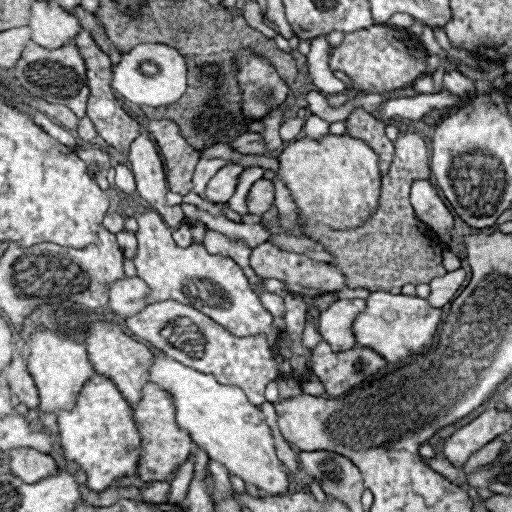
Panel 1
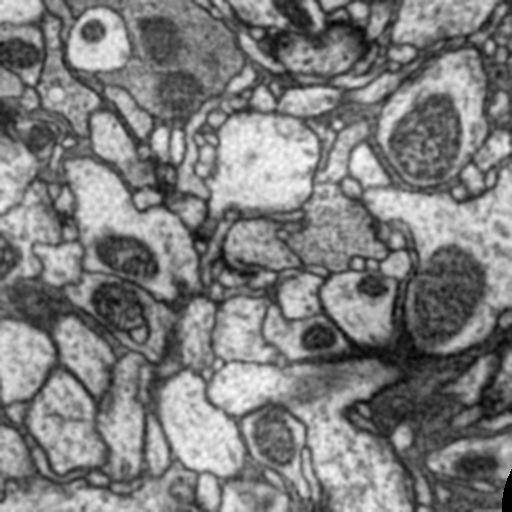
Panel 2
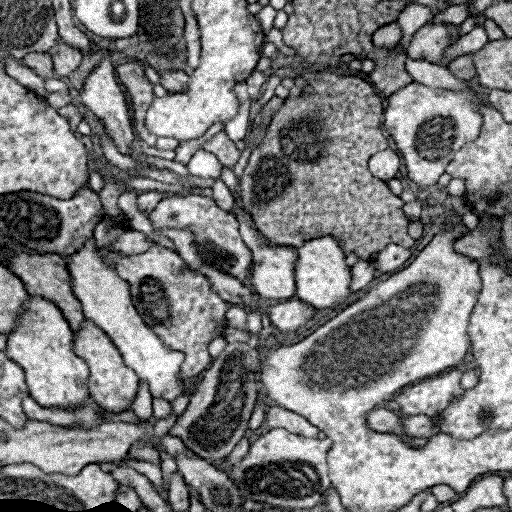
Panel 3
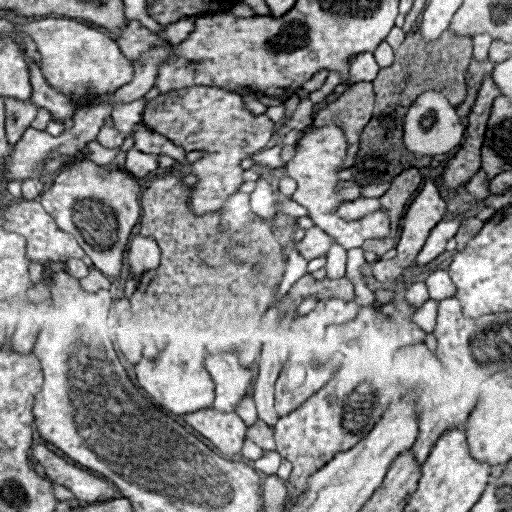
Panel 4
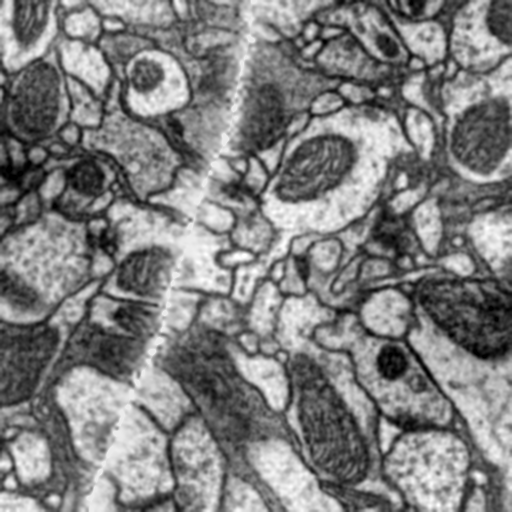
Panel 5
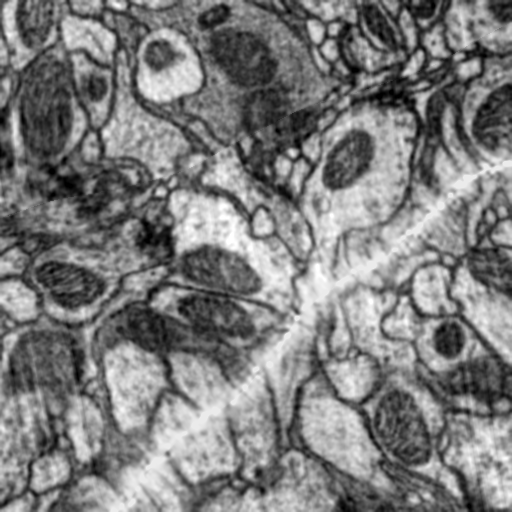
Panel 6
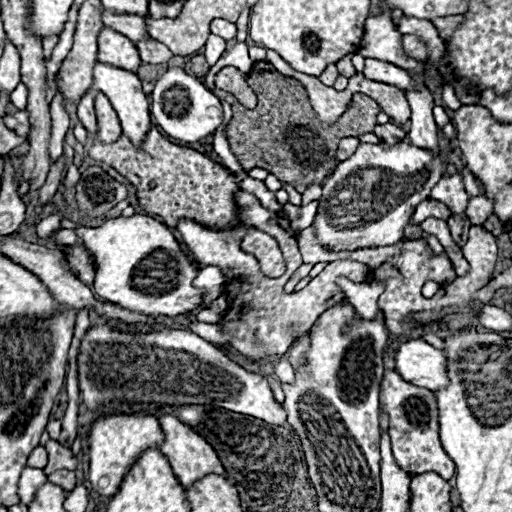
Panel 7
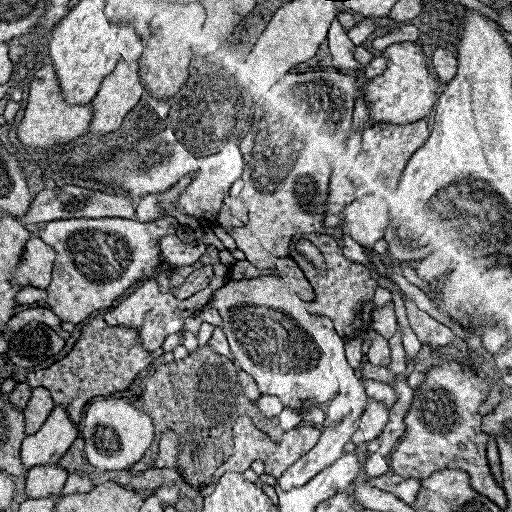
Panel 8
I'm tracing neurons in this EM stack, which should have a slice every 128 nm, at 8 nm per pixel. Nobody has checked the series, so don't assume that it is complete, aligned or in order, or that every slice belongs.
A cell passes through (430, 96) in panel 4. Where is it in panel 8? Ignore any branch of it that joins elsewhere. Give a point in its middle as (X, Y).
(115, 432)

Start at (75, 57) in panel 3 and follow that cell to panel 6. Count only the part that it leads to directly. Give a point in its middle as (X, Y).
(91, 150)

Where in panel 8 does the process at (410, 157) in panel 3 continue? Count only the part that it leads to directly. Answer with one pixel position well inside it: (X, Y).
(456, 440)

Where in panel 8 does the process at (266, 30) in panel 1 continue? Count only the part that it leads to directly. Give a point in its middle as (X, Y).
(113, 507)

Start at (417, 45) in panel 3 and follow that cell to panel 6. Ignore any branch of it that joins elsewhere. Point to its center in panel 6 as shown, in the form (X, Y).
(434, 41)

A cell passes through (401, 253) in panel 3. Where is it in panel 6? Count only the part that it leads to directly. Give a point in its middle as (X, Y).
(506, 236)

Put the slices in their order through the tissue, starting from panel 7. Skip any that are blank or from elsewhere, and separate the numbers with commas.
7, 8, 5, 6, 2, 1, 4, 3

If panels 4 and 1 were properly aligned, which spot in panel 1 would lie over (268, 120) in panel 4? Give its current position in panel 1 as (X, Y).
(312, 63)

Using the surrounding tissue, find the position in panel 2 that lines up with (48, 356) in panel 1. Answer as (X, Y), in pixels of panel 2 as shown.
(0, 334)

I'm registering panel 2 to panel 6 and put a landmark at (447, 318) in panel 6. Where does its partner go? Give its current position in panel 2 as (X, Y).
(329, 321)

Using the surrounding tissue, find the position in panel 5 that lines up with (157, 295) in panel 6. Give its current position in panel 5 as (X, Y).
(106, 313)

